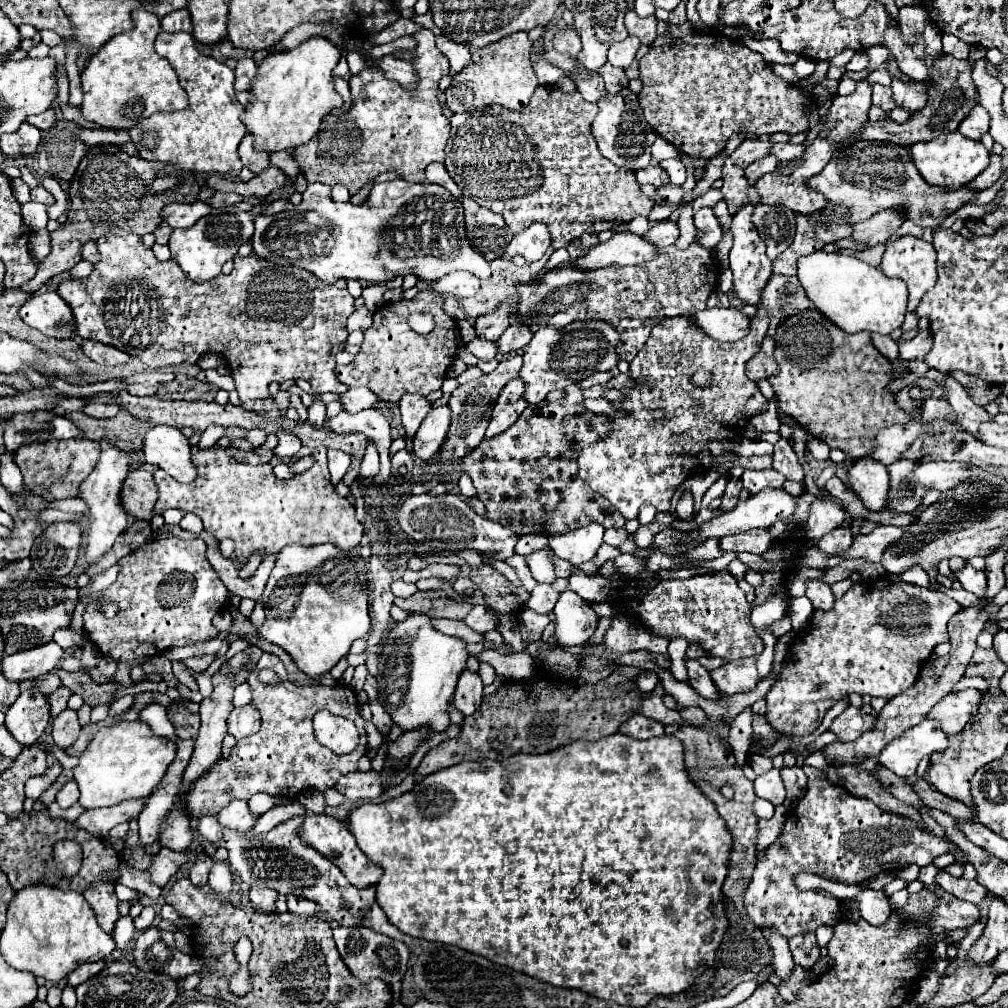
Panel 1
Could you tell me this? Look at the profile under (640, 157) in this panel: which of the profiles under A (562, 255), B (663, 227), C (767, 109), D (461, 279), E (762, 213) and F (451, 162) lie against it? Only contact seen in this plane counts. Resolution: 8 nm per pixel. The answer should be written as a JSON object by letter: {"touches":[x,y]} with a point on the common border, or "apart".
{"A":"apart","B":"apart","C":{"touches":[644,117]},"D":"apart","E":"apart","F":{"touches":[595,138]}}

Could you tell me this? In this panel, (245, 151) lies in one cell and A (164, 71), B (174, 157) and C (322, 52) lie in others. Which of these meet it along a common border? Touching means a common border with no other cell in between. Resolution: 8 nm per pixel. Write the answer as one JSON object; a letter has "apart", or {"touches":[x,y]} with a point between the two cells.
{"A":"apart","B":{"touches":[237,150]},"C":{"touches":[254,143]}}

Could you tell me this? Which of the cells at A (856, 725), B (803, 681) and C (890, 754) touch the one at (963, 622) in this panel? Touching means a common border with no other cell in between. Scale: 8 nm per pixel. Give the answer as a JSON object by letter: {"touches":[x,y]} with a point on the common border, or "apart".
{"A":{"touches":[860,735]},"B":{"touches":[909,688]},"C":{"touches":[900,735]}}

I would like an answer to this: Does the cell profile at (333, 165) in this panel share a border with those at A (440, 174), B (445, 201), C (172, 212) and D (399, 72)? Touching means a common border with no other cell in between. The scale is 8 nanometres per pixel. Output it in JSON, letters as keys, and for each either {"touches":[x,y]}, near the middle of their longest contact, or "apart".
{"A":{"touches":[427,166]},"B":{"touches":[410,181]},"C":"apart","D":{"touches":[397,80]}}

